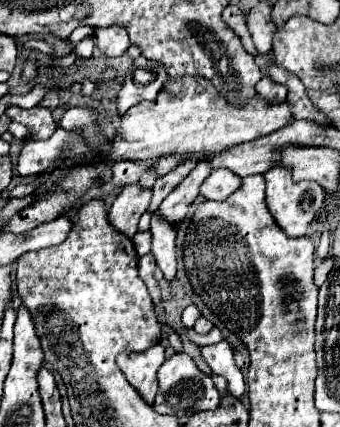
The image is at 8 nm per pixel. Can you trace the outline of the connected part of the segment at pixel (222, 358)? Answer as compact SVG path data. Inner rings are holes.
M220 341L216 345L206 345L200 347L200 355L212 369L212 373L218 373L226 377L228 381L228 393L238 397L246 391L246 383L242 377L242 371L234 365L234 351L226 341Z

